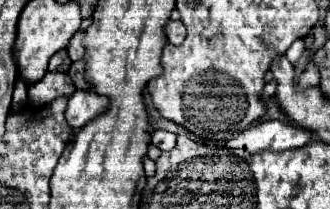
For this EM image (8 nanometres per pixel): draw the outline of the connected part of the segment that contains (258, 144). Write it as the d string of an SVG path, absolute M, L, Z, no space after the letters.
M262 121L238 133L226 145L230 145L232 149L246 149L248 153L258 153L258 151L284 151L302 147L308 145L312 139L314 139L312 133L300 127L292 127L282 121Z

